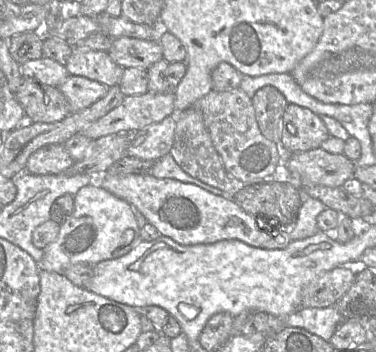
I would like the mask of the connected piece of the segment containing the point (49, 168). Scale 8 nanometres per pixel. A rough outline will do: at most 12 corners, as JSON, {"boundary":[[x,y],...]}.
{"boundary":[[64,144],[29,156],[25,171],[59,174],[74,163]]}

